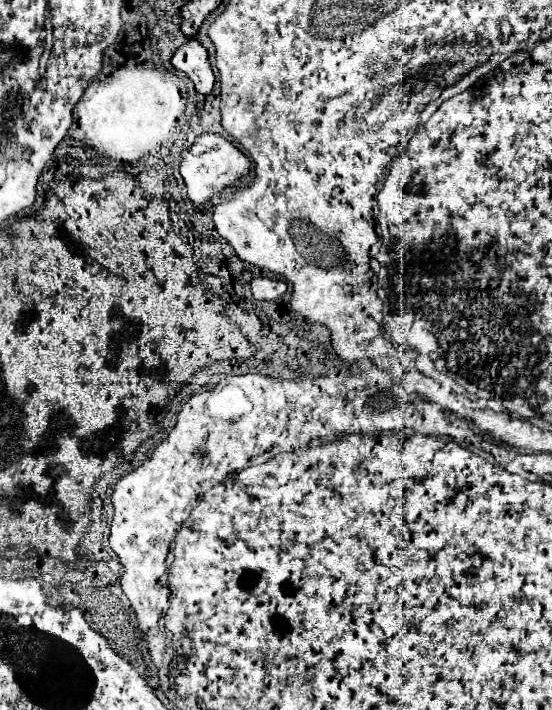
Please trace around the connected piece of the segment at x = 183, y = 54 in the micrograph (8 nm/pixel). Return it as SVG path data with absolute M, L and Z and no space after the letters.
M190 39L182 47L178 47L178 51L172 57L172 65L178 71L184 71L192 79L198 93L202 93L202 95L212 93L212 89L214 89L214 73L210 69L206 49L196 39Z

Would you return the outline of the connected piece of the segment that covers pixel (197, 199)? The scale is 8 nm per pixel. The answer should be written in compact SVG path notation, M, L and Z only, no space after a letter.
M214 133L200 135L190 149L182 151L180 173L182 173L186 189L188 189L188 199L196 207L206 205L216 195L220 195L226 187L232 187L236 181L246 177L248 169L250 169L248 157L240 149L236 149L228 139L224 139L220 135L214 135Z

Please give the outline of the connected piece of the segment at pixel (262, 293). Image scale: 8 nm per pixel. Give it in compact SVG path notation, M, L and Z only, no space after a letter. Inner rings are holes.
M256 277L252 279L250 283L250 289L252 289L252 295L254 299L262 299L262 301L278 301L288 285L280 279L268 279L268 277Z

